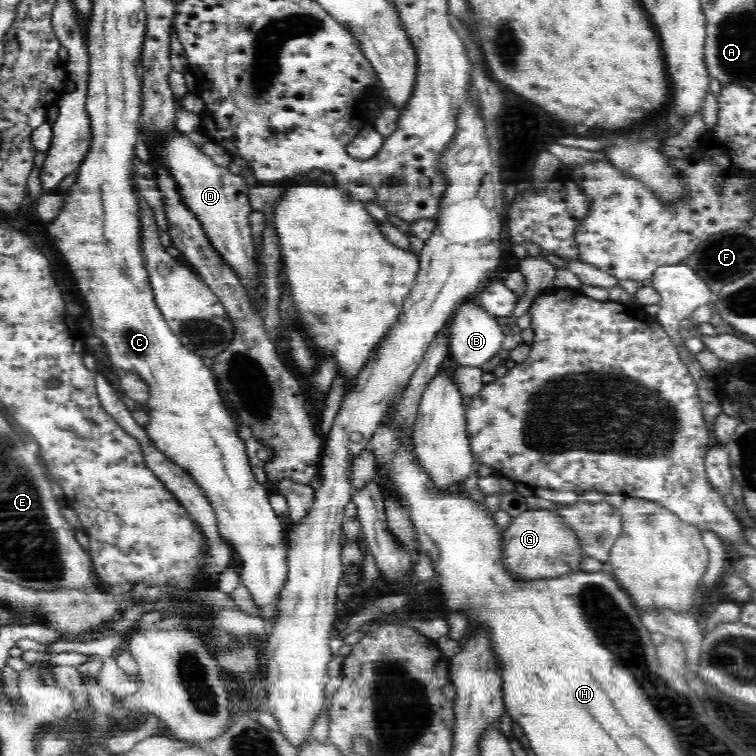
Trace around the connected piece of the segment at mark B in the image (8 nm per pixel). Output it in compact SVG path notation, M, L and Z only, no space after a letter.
M465 299L457 305L453 316L449 318L447 328L449 353L456 361L456 365L481 368L498 354L504 343L503 330L498 325L497 319L484 312L484 309L472 303L470 299Z

